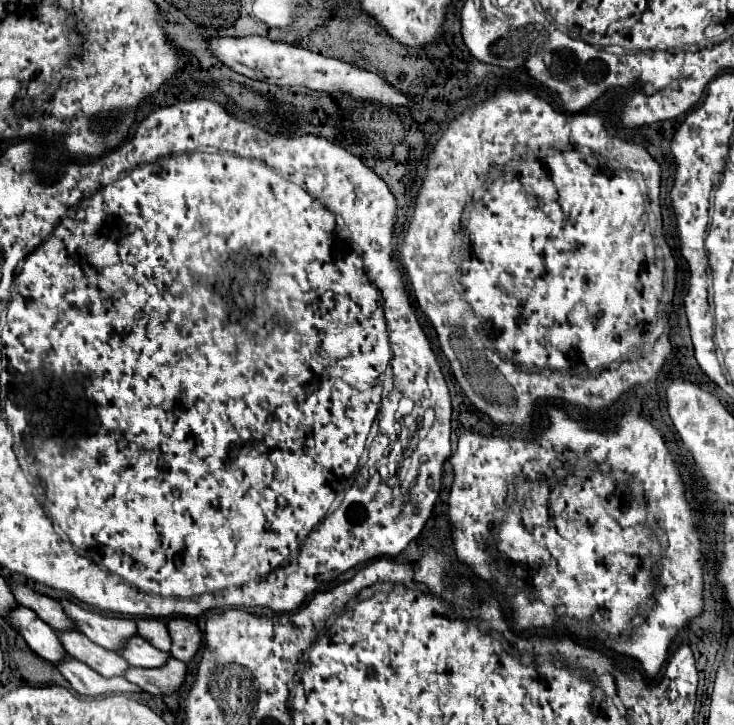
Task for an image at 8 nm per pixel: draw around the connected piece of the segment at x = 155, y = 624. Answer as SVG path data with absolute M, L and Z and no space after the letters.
M137 619L137 633L149 641L153 647L157 647L159 651L169 651L171 647L171 639L165 627L165 621L161 619Z

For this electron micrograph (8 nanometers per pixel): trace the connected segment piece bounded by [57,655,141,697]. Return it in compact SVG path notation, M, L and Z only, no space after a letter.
M71 655L63 657L63 663L57 663L57 669L63 673L63 677L71 683L71 687L87 697L97 695L109 695L109 693L129 693L129 691L141 691L133 683L129 683L125 677L103 677L97 671L91 671L85 663L79 663Z

